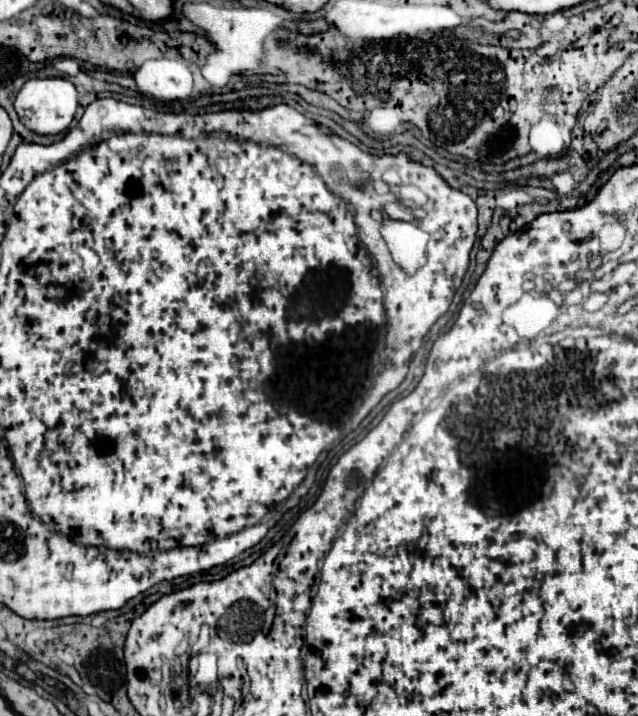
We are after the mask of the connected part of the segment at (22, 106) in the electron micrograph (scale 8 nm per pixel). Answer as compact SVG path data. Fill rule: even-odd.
M47 77L47 79L29 79L23 89L17 93L15 99L15 111L25 127L29 127L35 133L41 135L55 135L69 127L73 121L73 115L79 107L77 101L77 89L75 85L65 77Z

